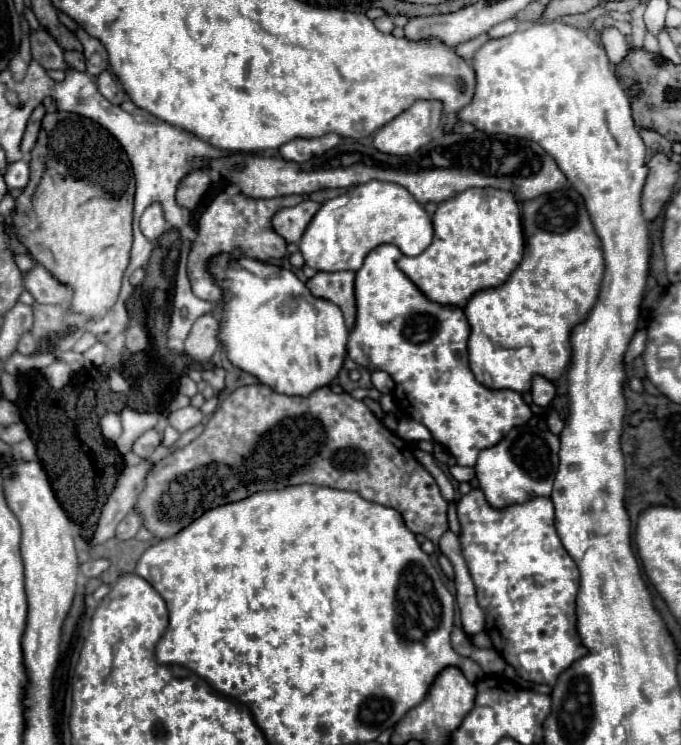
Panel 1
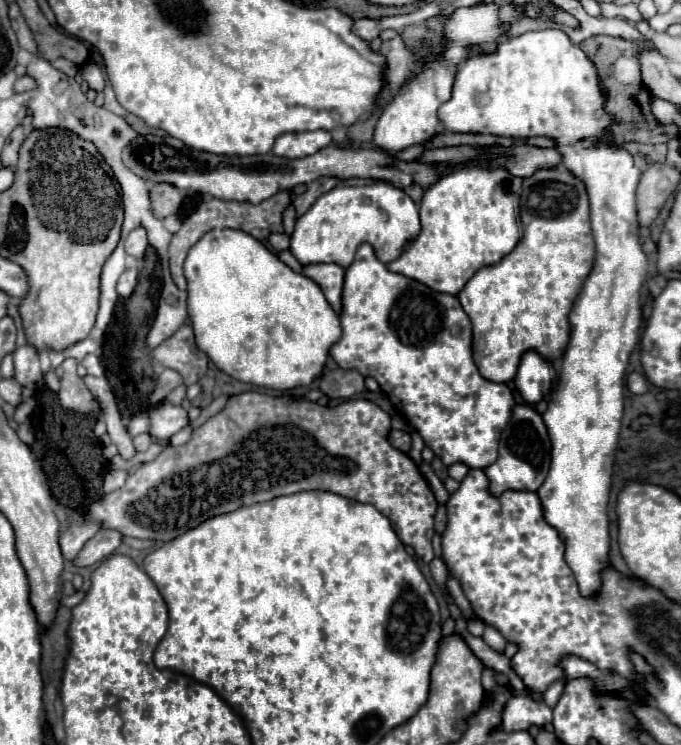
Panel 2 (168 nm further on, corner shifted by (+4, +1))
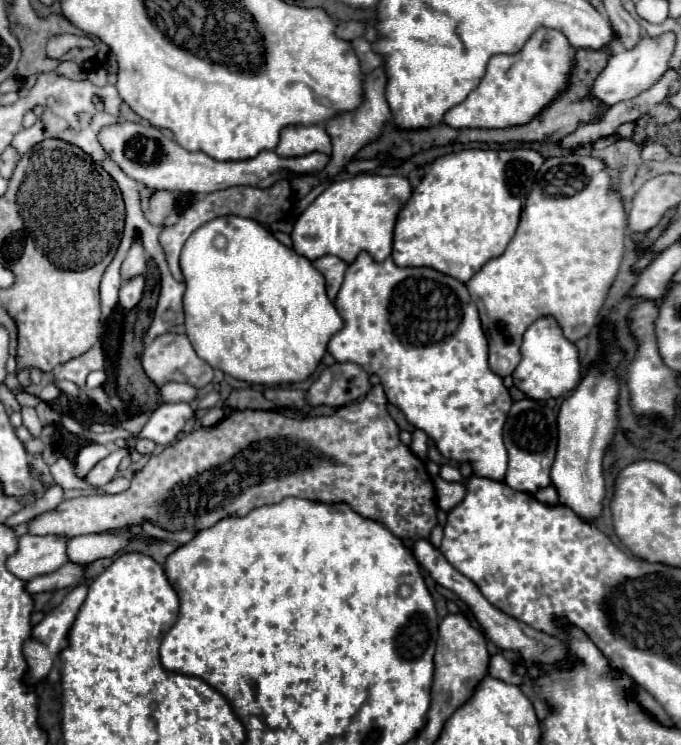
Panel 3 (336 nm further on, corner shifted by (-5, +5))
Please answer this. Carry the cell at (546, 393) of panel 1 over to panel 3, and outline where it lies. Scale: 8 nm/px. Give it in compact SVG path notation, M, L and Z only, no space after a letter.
M540 318L536 320L526 332L522 342L522 360L518 368L514 370L512 378L514 384L528 394L528 398L534 400L548 400L558 398L576 388L580 382L580 362L578 362L578 350L572 342L568 342L562 336L562 330L556 326L554 318Z

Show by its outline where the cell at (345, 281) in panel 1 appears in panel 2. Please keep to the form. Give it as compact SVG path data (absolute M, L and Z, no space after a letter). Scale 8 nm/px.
M309 264L303 266L303 274L319 284L329 306L335 310L335 314L341 314L341 290L345 270L337 264Z

